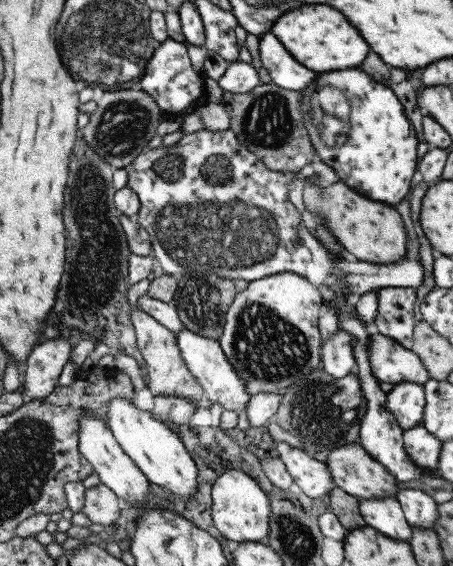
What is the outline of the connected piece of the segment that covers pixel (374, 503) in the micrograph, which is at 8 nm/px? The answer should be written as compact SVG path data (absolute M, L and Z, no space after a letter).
M396 497L358 499L358 510L365 526L392 541L410 543L410 528Z

